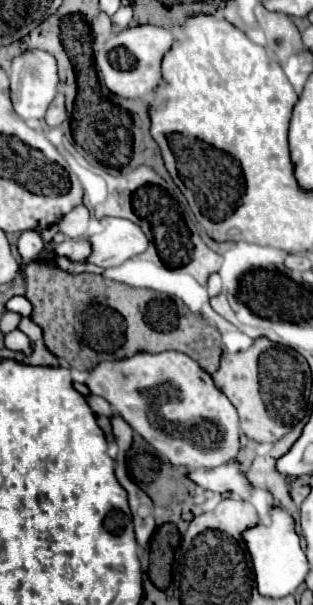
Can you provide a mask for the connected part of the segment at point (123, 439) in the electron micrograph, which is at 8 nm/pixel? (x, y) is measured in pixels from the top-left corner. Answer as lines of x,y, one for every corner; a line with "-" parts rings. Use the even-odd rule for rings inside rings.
115,416
113,420
111,420
111,424
113,424
113,434
115,434
115,440
117,440
117,444
119,444
119,452
121,454
125,454
129,448
131,448
131,428
129,428
129,424
125,424
125,420
121,420
119,416

